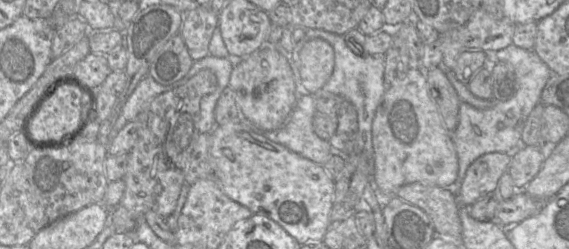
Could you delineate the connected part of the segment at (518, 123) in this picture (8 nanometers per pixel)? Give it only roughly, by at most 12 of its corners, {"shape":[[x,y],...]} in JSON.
{"shape":[[511,44],[516,92],[477,109],[462,102],[452,133],[459,193],[468,167],[492,152],[518,152],[529,114],[553,72],[534,50]]}

